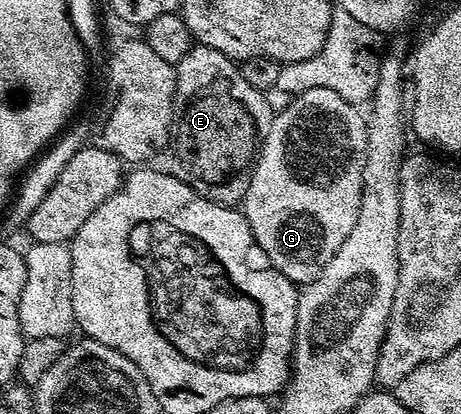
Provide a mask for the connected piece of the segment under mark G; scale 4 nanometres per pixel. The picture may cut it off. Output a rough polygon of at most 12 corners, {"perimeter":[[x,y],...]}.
{"perimeter":[[333,90],[272,118],[242,202],[312,281],[354,231],[368,126]]}

